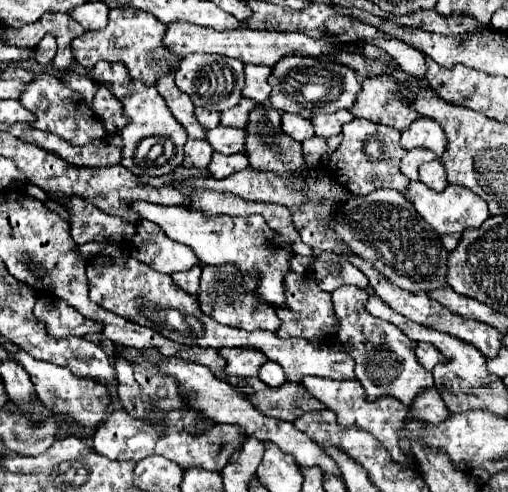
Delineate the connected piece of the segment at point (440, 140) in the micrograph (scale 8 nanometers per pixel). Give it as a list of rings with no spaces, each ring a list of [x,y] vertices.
[[[419,118],[411,124],[409,130],[401,134],[401,146],[405,150],[413,148],[427,148],[435,152],[437,158],[441,158],[447,150],[447,136],[445,130],[431,118]]]

